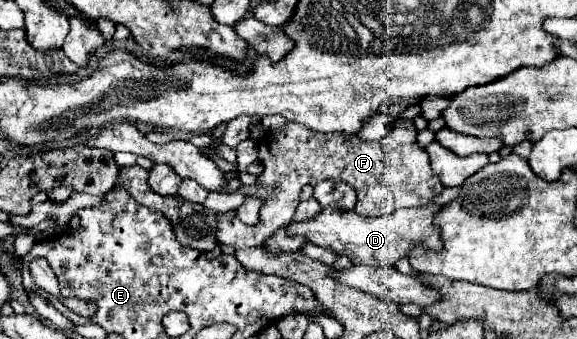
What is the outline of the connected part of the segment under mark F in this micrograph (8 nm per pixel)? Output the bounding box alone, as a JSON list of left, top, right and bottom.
[217,119,443,247]

